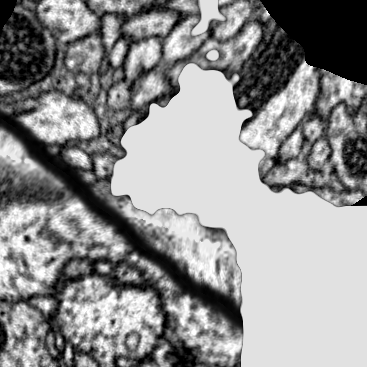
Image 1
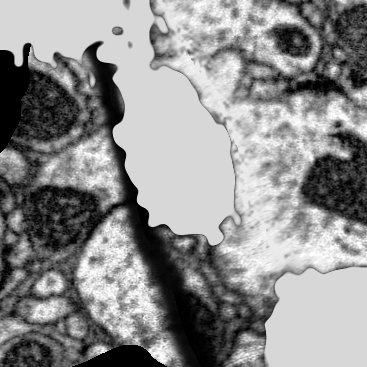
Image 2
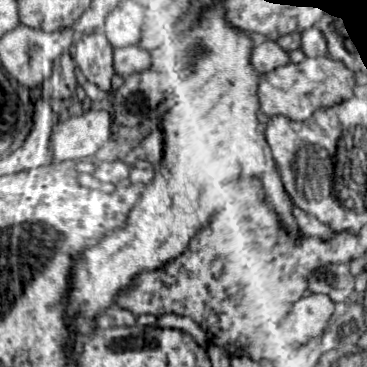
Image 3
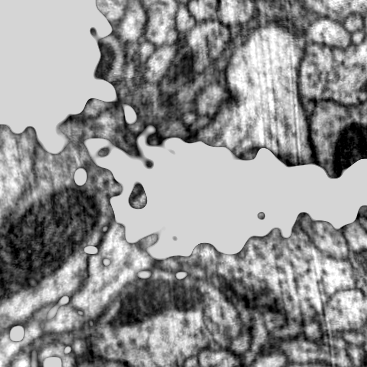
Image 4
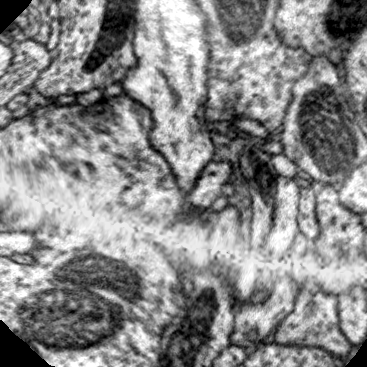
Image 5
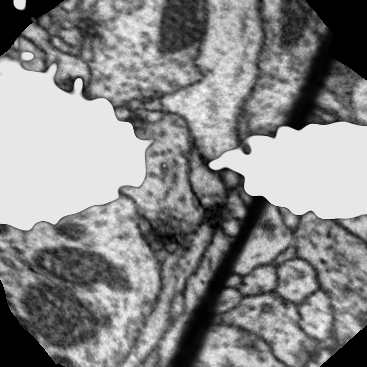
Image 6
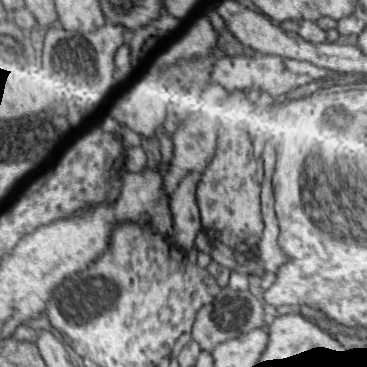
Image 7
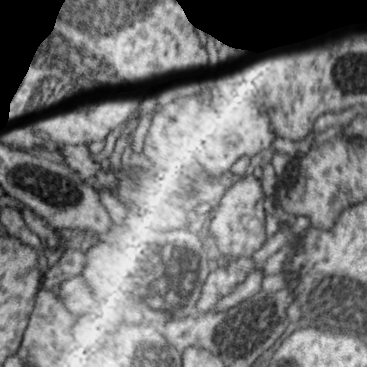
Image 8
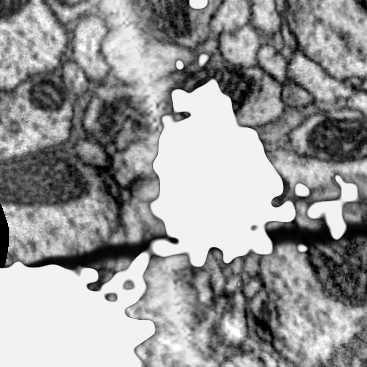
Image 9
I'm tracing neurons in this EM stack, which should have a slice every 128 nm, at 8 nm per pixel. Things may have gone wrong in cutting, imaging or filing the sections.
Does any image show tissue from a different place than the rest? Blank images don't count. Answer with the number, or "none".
2

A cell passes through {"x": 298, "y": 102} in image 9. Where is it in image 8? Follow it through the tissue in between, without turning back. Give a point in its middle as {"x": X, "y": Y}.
{"x": 71, "y": 261}

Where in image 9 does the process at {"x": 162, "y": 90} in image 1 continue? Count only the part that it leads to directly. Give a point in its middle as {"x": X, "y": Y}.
{"x": 269, "y": 57}

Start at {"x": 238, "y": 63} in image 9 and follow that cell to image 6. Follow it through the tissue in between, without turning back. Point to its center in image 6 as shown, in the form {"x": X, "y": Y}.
{"x": 296, "y": 279}

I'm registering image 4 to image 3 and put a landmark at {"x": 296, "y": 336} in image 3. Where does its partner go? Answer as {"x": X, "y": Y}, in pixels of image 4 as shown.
{"x": 354, "y": 312}

